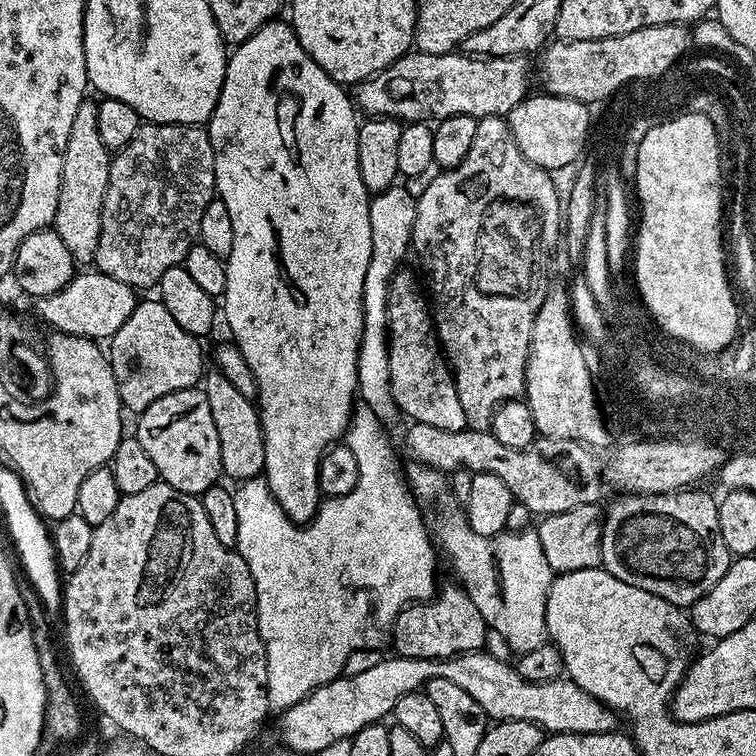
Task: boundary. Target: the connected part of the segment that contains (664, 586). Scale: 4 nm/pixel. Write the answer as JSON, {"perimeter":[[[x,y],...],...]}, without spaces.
{"perimeter":[[[698,490],[662,492],[659,494],[645,495],[643,498],[622,498],[626,500],[614,501],[604,512],[602,554],[600,555],[603,568],[610,574],[614,574],[614,578],[618,578],[630,586],[638,586],[638,590],[646,590],[650,594],[658,594],[663,600],[676,605],[678,608],[687,609],[689,606],[695,604],[698,598],[702,598],[702,594],[706,594],[706,590],[710,590],[710,586],[714,586],[714,582],[718,582],[718,578],[722,578],[726,574],[726,570],[732,565],[734,556],[729,552],[726,542],[722,538],[722,530],[719,528],[717,501],[715,499],[712,501],[704,492],[694,491]]]}

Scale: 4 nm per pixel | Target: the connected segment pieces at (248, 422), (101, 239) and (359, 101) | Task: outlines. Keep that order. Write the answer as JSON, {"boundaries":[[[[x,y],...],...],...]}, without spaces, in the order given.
{"boundaries":[[[[215,370],[203,377],[202,387],[206,402],[210,402],[210,414],[214,414],[214,426],[218,426],[218,450],[222,450],[221,473],[235,482],[257,479],[263,473],[266,462],[264,431],[257,405]]],[[[141,123],[140,129],[134,134],[132,141],[111,157],[108,166],[108,189],[106,190],[106,198],[102,202],[102,230],[98,234],[98,250],[94,261],[95,271],[106,274],[110,278],[118,278],[118,282],[126,282],[133,290],[141,290],[140,288],[155,289],[159,285],[162,274],[166,274],[166,270],[181,267],[186,254],[192,249],[193,244],[197,243],[200,235],[202,210],[206,210],[208,203],[217,195],[215,161],[216,151],[213,150],[207,131],[203,127],[195,124]]],[[[419,50],[409,51],[400,56],[390,66],[386,66],[376,76],[368,80],[361,80],[354,88],[354,100],[361,113],[372,118],[395,118],[401,122],[420,122],[424,116],[485,116],[507,117],[518,102],[529,95],[528,72],[530,76],[530,64],[527,64],[524,56],[473,56],[461,54],[459,51],[438,54],[426,54]]]]}

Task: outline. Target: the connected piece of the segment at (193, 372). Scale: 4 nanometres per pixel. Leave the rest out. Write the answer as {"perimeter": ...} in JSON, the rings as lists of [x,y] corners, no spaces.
{"perimeter":[[[152,298],[152,300],[141,299],[137,303],[136,309],[130,314],[130,318],[126,318],[126,322],[122,322],[119,330],[110,337],[111,344],[110,363],[112,373],[118,386],[121,405],[129,413],[131,413],[130,411],[133,414],[144,412],[146,406],[150,406],[150,402],[158,402],[158,398],[162,398],[174,390],[197,387],[206,372],[204,352],[200,349],[201,341],[197,337],[191,336],[186,330],[182,330],[182,326],[178,326],[178,322],[174,322],[170,310],[166,310],[166,306],[158,298]]]}

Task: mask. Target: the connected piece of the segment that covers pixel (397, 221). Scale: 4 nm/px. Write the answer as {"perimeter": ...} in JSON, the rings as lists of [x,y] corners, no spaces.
{"perimeter":[[[401,186],[387,188],[371,197],[368,205],[370,214],[370,234],[372,235],[372,257],[370,266],[366,266],[366,278],[362,290],[364,307],[364,325],[358,350],[358,370],[356,387],[363,403],[374,410],[374,414],[385,425],[392,426],[396,419],[401,419],[400,406],[392,397],[390,386],[390,362],[388,361],[388,287],[392,276],[401,267],[400,259],[409,255],[412,243],[412,227],[416,217],[416,196],[408,193]]]}

